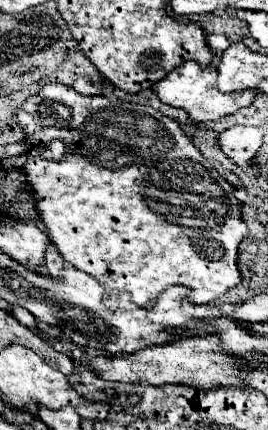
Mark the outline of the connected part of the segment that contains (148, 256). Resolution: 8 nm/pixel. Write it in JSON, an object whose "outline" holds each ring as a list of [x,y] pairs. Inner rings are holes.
{"outline":[[[163,117],[163,137],[167,137],[167,149],[163,149],[159,165],[107,169],[99,161],[79,157],[79,153],[71,153],[71,157],[67,153],[53,153],[55,145],[51,141],[31,141],[31,153],[27,153],[23,169],[35,191],[35,209],[39,209],[47,237],[57,245],[65,261],[93,275],[103,285],[111,309],[149,309],[169,285],[187,285],[193,289],[195,303],[211,303],[241,281],[237,267],[239,243],[247,237],[249,229],[241,219],[241,203],[233,195],[233,185],[221,181],[223,177],[215,167],[203,159],[179,123],[169,117]],[[159,193],[165,193],[165,197],[159,199]]]}

